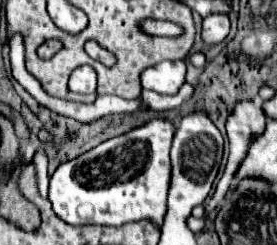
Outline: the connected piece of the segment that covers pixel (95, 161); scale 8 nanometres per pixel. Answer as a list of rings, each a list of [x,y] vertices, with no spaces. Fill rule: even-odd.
[[[152,120],[122,136],[102,142],[90,152],[64,162],[50,178],[50,202],[66,224],[120,226],[132,220],[156,220],[162,224],[170,186],[170,146],[174,126],[168,120]],[[136,130],[144,132],[140,138]]]

